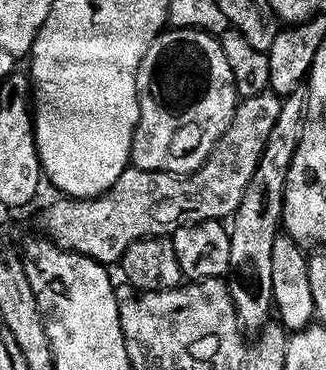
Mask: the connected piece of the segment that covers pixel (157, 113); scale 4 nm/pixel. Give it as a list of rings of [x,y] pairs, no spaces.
[[[177,29],[159,35],[152,49],[148,49],[138,74],[138,100],[142,122],[134,138],[133,166],[140,171],[164,171],[179,177],[189,177],[201,171],[210,160],[210,154],[228,133],[240,102],[221,42],[207,31]]]

